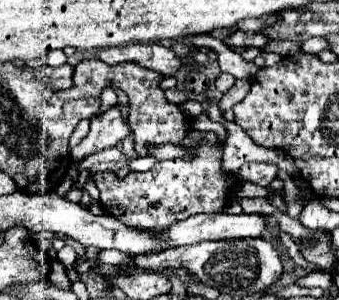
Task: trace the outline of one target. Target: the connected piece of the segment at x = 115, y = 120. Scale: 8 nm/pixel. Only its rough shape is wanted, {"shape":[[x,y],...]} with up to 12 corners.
{"shape":[[120,106],[92,118],[88,136],[70,150],[74,164],[132,134]]}

